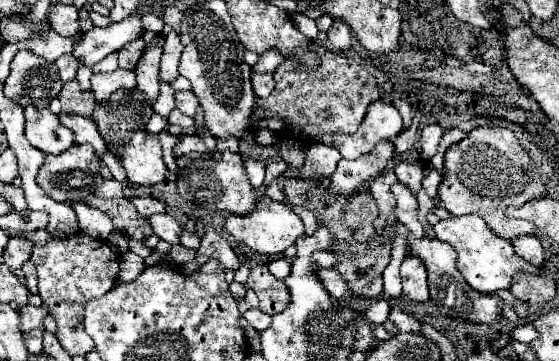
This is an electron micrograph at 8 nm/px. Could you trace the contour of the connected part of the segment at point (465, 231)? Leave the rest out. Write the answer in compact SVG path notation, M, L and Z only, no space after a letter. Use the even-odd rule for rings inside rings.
M477 214L453 216L453 218L447 218L447 220L439 220L433 226L433 230L435 230L439 240L449 242L455 248L455 252L457 252L457 270L461 272L465 282L473 290L479 290L483 294L493 294L497 290L511 288L513 276L521 270L527 272L527 274L537 274L539 272L537 266L525 262L523 258L517 258L517 254L513 252L511 242L503 240L495 232L491 232L489 226Z

